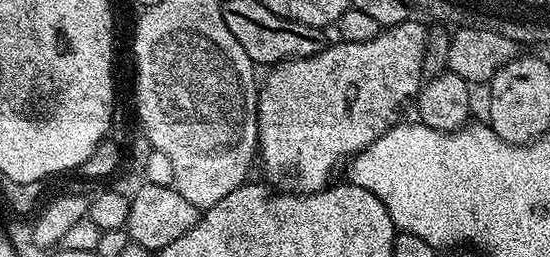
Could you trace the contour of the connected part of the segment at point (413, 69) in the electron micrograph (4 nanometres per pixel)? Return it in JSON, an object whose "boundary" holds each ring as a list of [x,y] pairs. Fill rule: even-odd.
{"boundary":[[[408,19],[399,25],[384,28],[373,39],[365,39],[365,43],[349,43],[339,41],[335,45],[328,44],[320,51],[308,57],[294,57],[291,61],[281,61],[270,70],[267,78],[262,78],[259,90],[259,147],[257,150],[258,160],[263,160],[263,169],[275,180],[274,188],[279,191],[286,191],[291,195],[310,195],[328,188],[332,184],[331,172],[339,164],[350,162],[351,158],[356,157],[365,147],[369,147],[385,131],[389,131],[400,120],[399,112],[407,104],[414,102],[418,98],[419,90],[425,80],[422,71],[422,60],[425,58],[425,43],[427,42],[426,24],[422,25],[419,21]]]}

